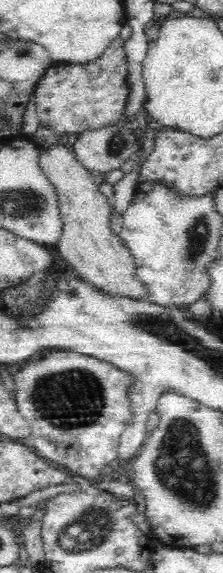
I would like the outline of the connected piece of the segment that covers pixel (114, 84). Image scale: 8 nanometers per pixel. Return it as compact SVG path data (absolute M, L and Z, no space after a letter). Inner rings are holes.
M118 39L113 40L99 59L87 64L53 62L47 68L34 91L38 119L43 126L61 137L121 124L123 104L129 94L126 83L127 57L123 43Z

